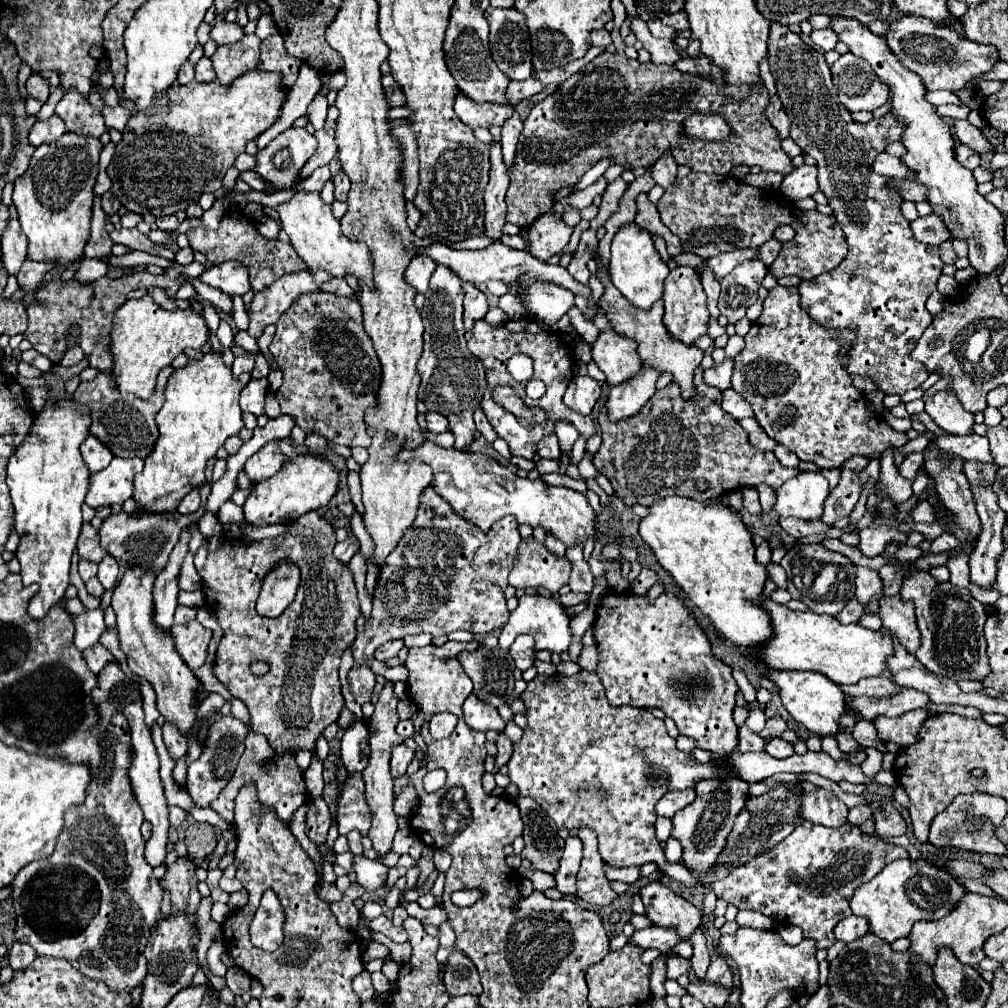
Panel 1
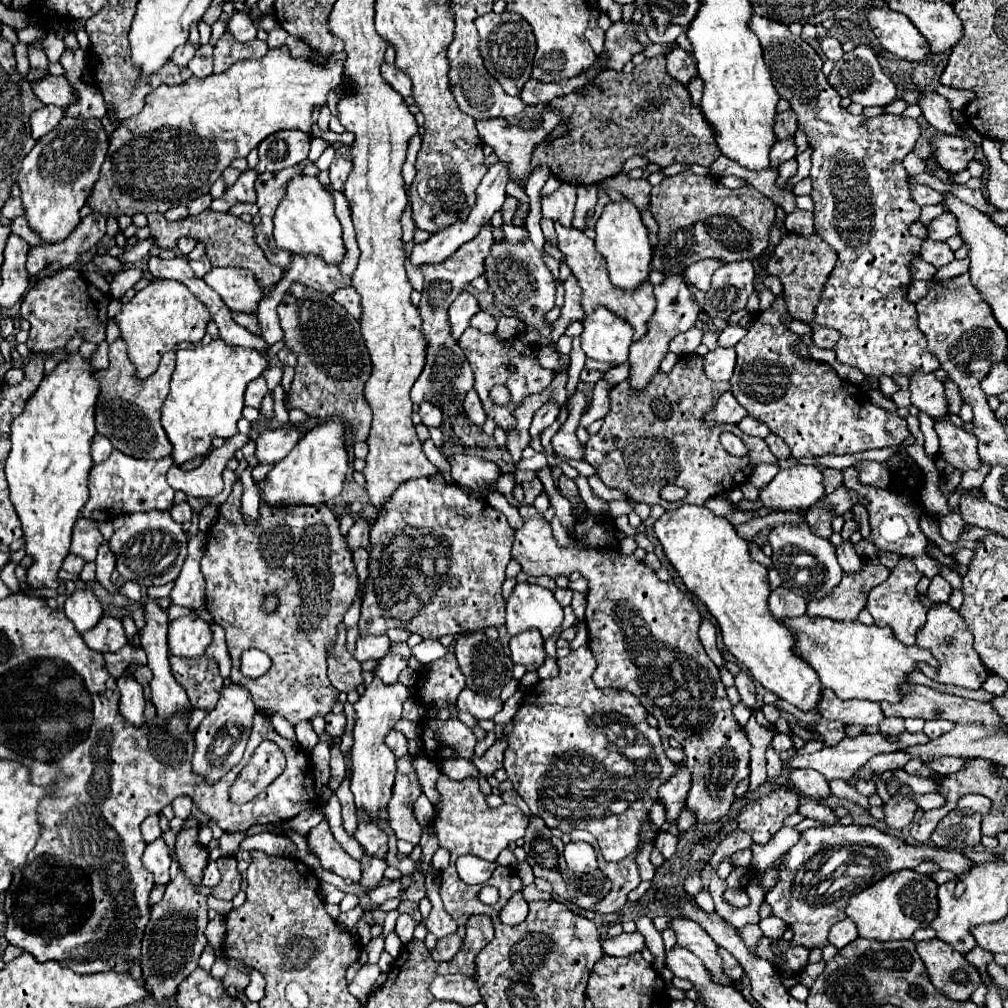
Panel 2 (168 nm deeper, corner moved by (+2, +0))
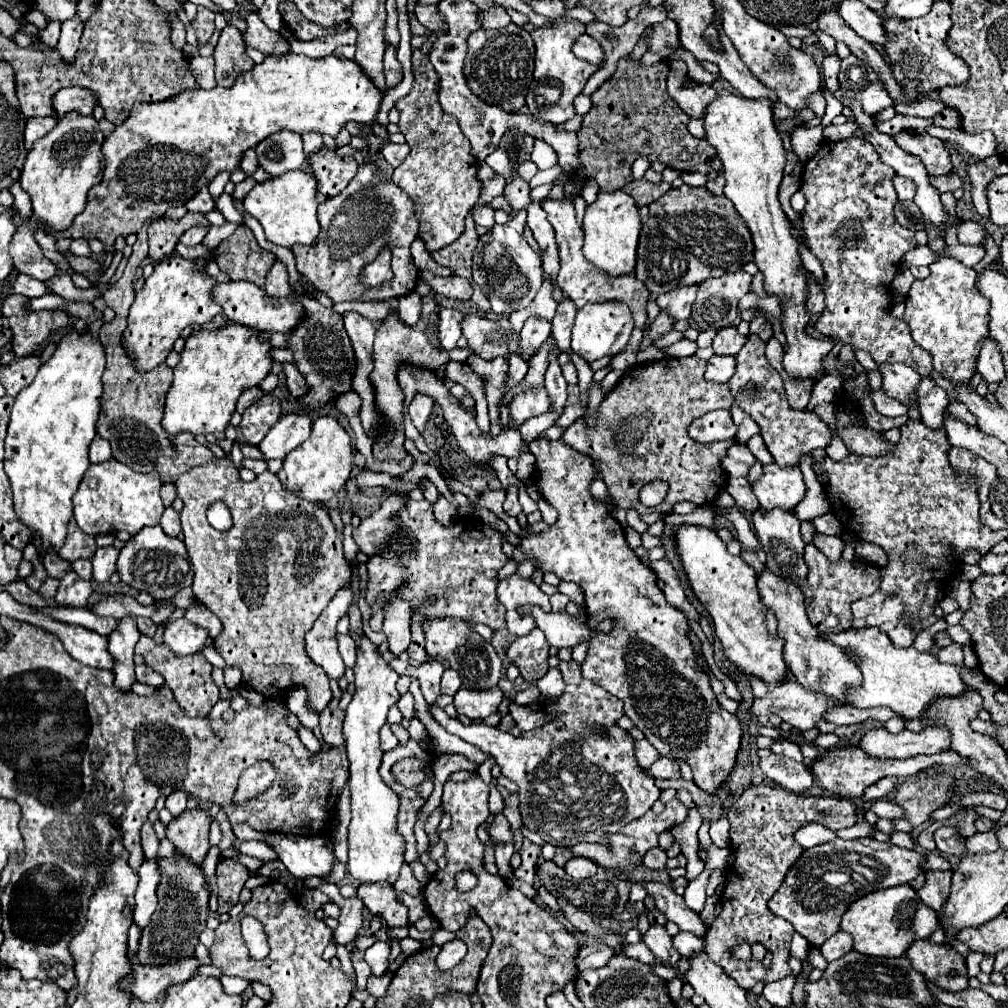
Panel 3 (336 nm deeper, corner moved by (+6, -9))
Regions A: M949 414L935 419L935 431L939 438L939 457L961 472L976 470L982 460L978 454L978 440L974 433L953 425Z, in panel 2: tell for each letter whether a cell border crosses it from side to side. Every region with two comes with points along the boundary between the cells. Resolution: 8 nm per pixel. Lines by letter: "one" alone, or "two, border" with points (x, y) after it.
A: one

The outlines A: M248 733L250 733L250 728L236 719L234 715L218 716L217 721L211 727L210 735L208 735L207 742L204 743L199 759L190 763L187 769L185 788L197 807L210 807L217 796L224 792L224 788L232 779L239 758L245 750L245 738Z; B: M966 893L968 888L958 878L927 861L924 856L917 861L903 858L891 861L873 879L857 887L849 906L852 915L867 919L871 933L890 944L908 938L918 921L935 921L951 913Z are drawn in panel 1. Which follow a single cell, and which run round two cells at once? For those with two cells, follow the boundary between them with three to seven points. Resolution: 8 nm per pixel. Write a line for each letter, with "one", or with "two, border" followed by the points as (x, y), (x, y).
A: one
B: one

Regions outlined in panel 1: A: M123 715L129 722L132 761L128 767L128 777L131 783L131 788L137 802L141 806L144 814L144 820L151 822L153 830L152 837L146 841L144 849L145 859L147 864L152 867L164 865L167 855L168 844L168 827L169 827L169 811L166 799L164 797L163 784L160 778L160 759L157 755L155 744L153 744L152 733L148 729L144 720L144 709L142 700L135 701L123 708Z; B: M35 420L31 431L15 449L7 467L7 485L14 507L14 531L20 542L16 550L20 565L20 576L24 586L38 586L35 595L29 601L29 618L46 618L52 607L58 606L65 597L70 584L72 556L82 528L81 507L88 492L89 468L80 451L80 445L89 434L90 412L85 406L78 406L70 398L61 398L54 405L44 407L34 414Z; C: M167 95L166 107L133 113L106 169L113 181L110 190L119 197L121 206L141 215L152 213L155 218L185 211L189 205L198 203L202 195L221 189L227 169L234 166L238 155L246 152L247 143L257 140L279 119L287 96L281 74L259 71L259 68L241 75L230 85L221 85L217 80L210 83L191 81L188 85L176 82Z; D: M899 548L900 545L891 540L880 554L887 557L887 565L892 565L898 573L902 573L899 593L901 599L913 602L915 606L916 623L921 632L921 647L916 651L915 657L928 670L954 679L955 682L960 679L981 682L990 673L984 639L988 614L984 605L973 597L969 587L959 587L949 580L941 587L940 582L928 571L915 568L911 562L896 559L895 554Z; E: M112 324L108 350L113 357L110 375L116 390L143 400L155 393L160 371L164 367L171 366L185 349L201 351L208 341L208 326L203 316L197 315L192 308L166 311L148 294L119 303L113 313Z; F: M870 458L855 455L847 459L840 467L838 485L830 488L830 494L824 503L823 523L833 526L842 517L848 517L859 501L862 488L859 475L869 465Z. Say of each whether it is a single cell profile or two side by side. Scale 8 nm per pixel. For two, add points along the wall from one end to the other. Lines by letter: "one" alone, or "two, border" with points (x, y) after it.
A: one
B: one
C: one
D: one
E: one
F: one

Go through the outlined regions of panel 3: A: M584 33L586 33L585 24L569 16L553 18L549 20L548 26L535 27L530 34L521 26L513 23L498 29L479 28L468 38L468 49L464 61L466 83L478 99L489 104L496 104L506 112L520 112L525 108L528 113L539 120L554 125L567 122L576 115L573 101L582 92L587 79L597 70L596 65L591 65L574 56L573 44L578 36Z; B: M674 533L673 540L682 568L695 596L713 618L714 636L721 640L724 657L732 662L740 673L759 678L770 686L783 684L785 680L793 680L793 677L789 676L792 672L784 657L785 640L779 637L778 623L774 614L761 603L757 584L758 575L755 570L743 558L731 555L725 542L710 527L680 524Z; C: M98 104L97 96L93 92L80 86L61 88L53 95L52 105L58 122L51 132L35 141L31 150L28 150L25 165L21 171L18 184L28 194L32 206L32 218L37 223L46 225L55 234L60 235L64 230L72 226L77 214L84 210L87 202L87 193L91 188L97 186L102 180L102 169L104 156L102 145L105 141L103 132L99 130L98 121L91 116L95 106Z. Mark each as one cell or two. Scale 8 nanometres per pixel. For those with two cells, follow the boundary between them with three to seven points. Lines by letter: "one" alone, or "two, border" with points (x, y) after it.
A: two, border (530, 34), (534, 46), (534, 58), (532, 77), (525, 95), (525, 107)
B: one
C: two, border (90, 115), (74, 110), (68, 111), (59, 118)

